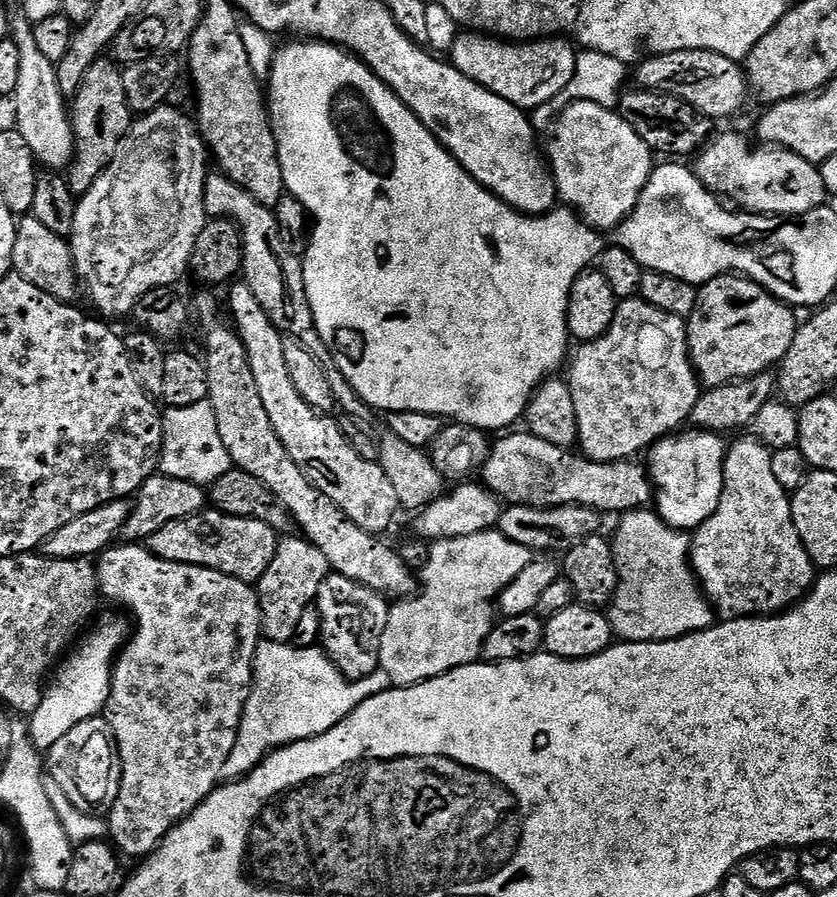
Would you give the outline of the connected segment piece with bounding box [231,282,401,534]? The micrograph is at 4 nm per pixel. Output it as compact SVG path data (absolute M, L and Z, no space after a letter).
M236 282L231 285L232 288L232 316L236 319L234 323L235 331L238 333L240 340L244 344L244 349L248 355L248 365L254 374L254 382L258 382L258 394L262 394L262 406L266 406L266 414L270 414L270 424L278 434L278 438L294 462L304 473L341 508L349 518L358 522L362 530L373 534L384 534L384 531L392 524L396 512L401 511L400 499L398 494L394 494L394 486L390 486L390 478L380 469L377 462L366 462L358 450L346 439L344 432L340 429L339 423L331 415L318 412L316 409L304 401L302 394L294 390L294 378L290 378L290 370L286 366L286 350L284 349L285 337L266 318L266 310L258 306L258 298L254 298L254 290L243 282Z

